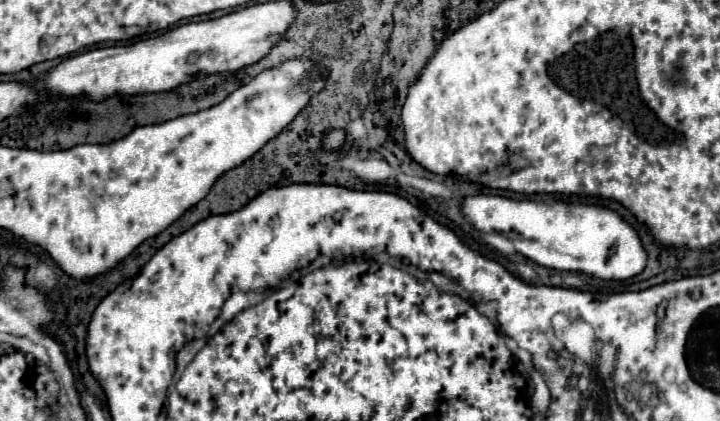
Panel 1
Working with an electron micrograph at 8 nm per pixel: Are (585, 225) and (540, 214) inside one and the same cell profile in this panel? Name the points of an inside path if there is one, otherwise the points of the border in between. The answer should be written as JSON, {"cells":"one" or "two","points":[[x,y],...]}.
{"cells":"one","points":[[550,231]]}

